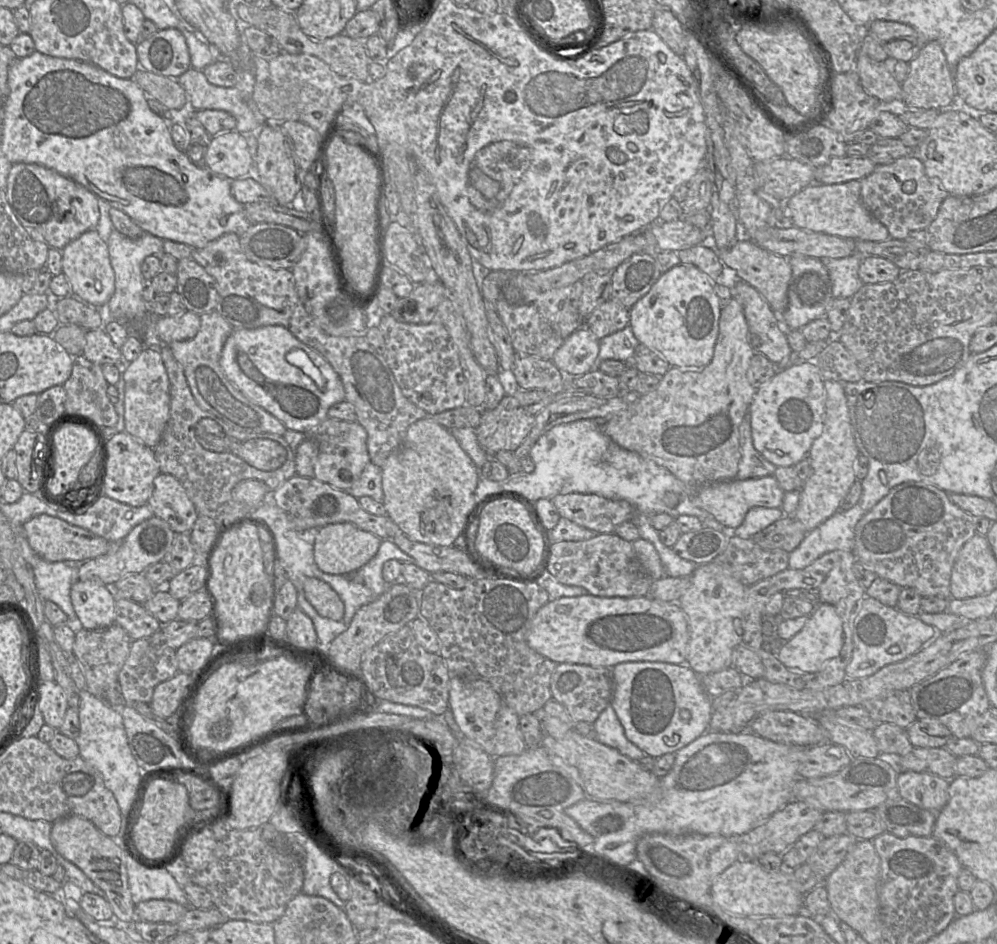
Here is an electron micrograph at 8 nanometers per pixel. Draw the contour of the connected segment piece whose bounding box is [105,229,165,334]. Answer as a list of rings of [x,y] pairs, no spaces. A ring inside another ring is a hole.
[[[113,230],[107,241],[111,266],[115,273],[115,292],[106,305],[105,313],[110,320],[126,325],[131,334],[138,334],[138,328],[145,324],[150,314],[149,305],[142,296],[144,277],[141,272],[142,263],[150,255],[159,255],[163,252],[163,241],[148,232],[138,239],[130,239],[117,230]]]

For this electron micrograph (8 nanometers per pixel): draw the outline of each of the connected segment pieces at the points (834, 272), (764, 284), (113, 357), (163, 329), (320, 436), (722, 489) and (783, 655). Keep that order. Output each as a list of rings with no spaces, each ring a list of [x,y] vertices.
[[[852,254],[839,259],[821,259],[828,270],[834,298],[851,299],[864,285],[858,274],[864,258],[861,254]]]
[[[747,237],[739,238],[732,247],[718,252],[723,264],[733,269],[740,280],[755,288],[776,314],[781,315],[786,310],[792,278],[788,258],[767,251]]]
[[[104,328],[87,331],[82,355],[100,366],[116,364],[121,358],[121,349],[115,346]]]
[[[186,311],[178,316],[155,317],[157,335],[163,345],[192,339],[200,329],[200,316]]]
[[[327,417],[308,436],[315,440],[318,447],[313,467],[314,478],[341,491],[347,491],[370,462],[365,429],[356,421],[347,422]]]
[[[774,476],[718,481],[698,490],[693,495],[694,505],[711,514],[719,523],[729,529],[739,527],[746,513],[752,507],[781,508],[785,492]]]
[[[821,603],[808,616],[808,620],[794,637],[782,645],[776,658],[788,669],[800,672],[814,673],[822,665],[837,657],[843,646],[843,626],[834,606]]]

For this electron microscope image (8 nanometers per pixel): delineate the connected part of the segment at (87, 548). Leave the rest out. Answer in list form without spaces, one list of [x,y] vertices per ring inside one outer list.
[[[47,514],[37,515],[24,523],[23,529],[30,547],[49,562],[69,561],[83,563],[88,559],[105,555],[119,542],[109,542],[91,531],[74,526],[68,522]]]

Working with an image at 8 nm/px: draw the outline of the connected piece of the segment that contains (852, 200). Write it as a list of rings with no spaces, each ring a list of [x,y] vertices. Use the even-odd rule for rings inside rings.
[[[860,180],[828,185],[812,183],[783,204],[786,204],[788,211],[788,222],[801,229],[872,242],[890,238],[888,229],[863,204]]]

